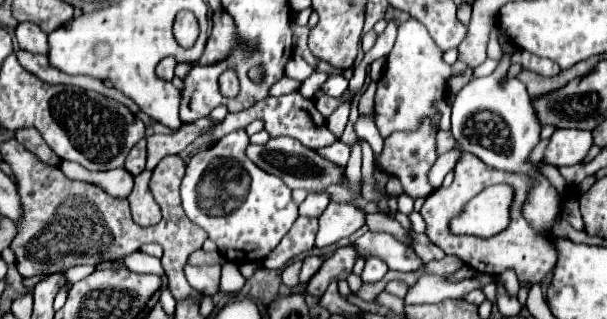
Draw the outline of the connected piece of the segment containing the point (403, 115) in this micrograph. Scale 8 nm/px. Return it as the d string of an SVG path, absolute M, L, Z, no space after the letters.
M408 20L398 26L398 38L388 54L388 62L376 90L376 126L386 138L396 130L414 130L422 116L430 116L434 122L440 120L440 112L432 108L432 102L446 96L446 82L450 76L462 72L464 62L448 66L442 62L442 50L430 38L426 26L418 20Z

